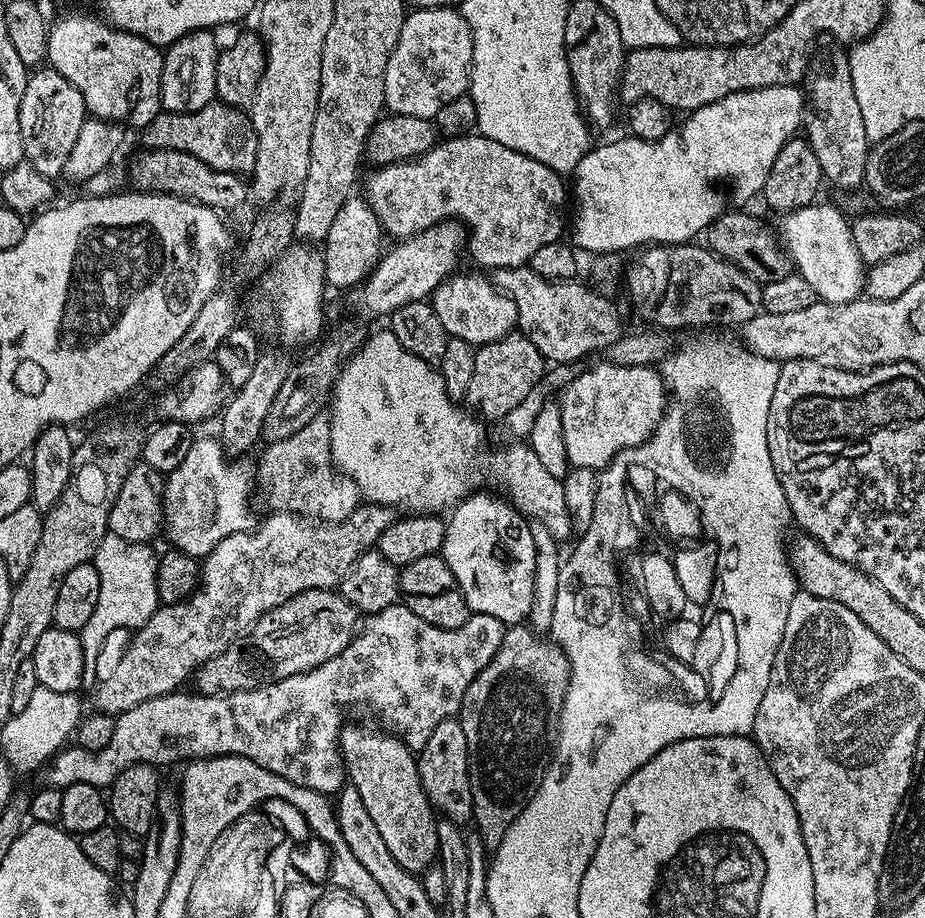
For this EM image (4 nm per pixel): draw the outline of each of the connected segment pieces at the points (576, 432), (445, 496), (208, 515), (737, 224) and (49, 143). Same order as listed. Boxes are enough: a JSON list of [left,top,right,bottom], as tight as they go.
[[558,362,666,470],[327,330,485,514],[163,436,254,558],[706,210,794,286],[18,66,86,178]]

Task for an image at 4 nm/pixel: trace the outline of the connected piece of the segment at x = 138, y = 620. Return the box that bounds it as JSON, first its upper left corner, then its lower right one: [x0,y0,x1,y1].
[79,533,160,667]

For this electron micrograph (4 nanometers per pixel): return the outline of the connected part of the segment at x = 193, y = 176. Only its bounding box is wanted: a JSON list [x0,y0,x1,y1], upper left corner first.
[131,150,250,208]

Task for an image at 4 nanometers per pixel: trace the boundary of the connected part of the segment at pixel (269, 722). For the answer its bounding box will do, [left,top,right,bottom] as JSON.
[46,603,505,794]

